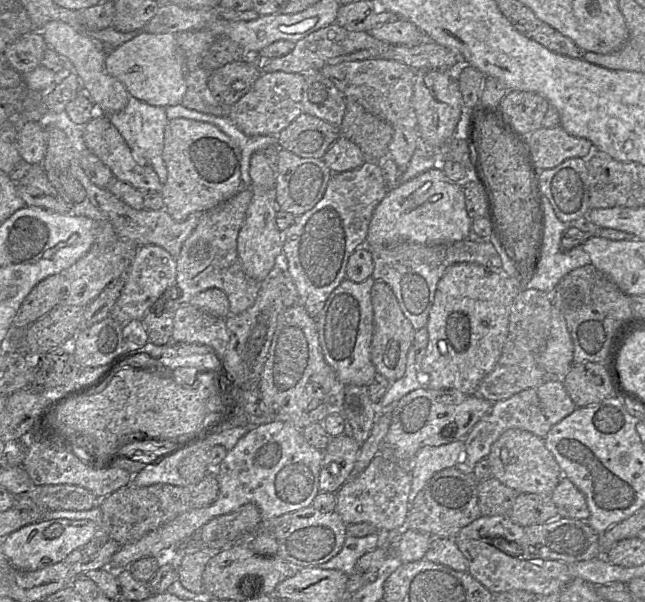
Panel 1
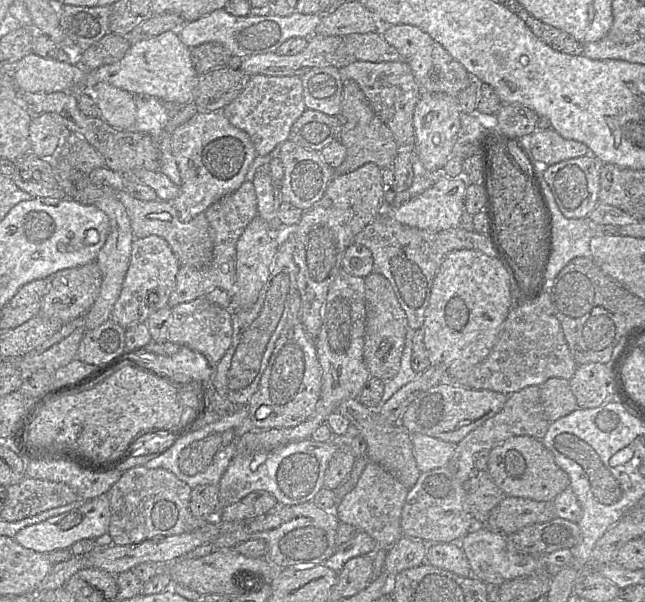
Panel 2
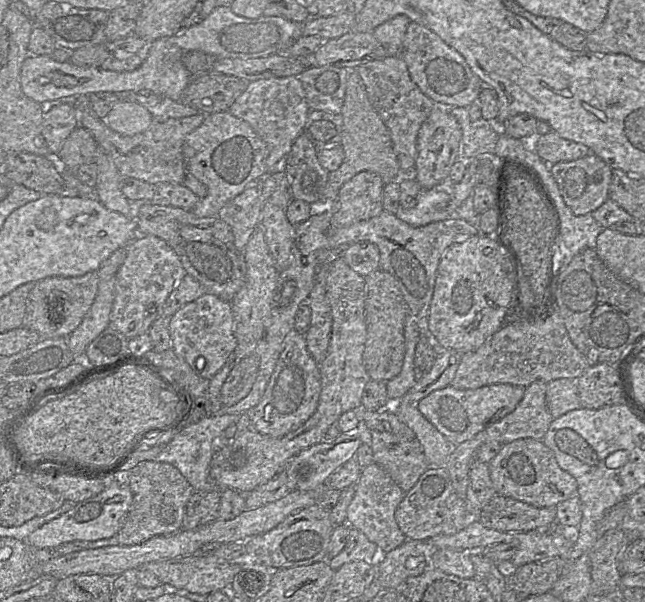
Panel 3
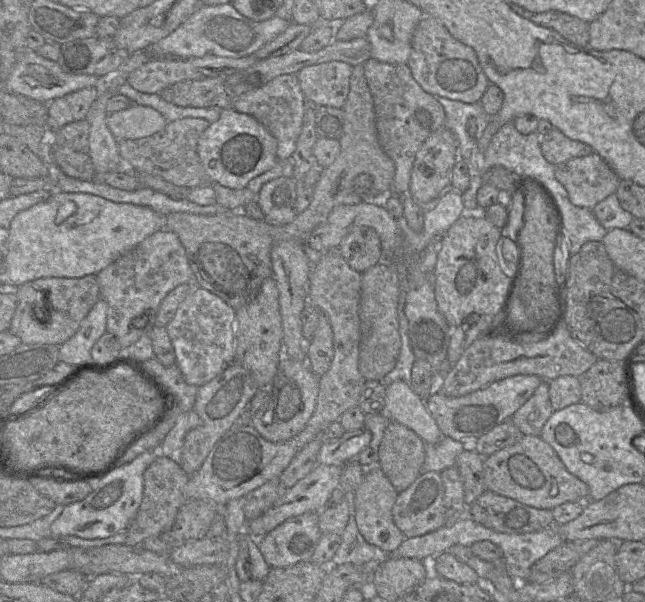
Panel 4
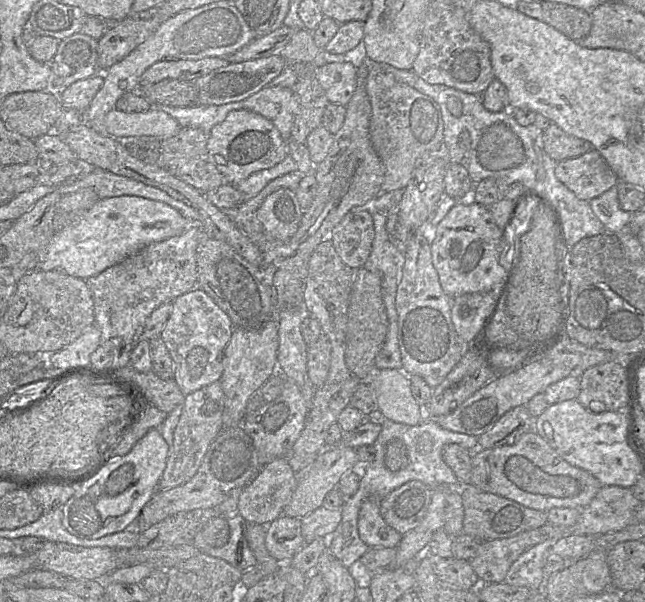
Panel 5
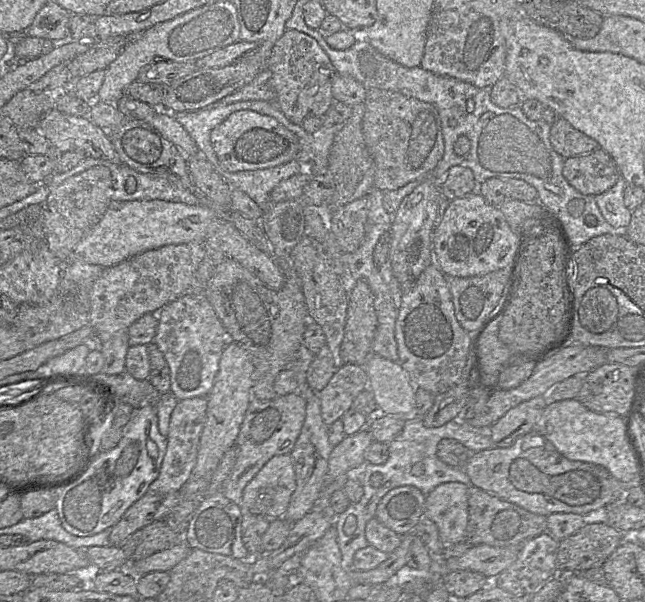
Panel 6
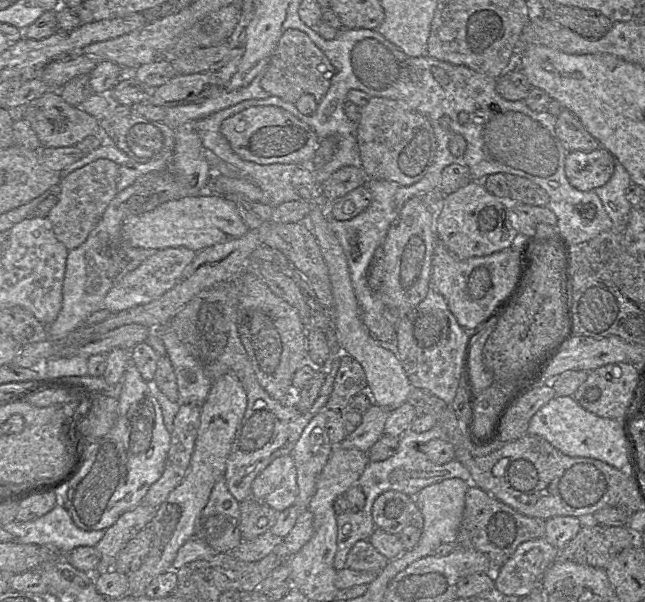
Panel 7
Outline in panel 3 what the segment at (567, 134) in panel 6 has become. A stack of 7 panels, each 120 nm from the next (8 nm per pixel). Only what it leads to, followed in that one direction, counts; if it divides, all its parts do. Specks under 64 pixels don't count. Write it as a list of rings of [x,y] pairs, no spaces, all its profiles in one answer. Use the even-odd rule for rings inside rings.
[[[554,131],[541,135],[536,148],[540,158],[553,164],[595,155],[587,146],[564,139]]]

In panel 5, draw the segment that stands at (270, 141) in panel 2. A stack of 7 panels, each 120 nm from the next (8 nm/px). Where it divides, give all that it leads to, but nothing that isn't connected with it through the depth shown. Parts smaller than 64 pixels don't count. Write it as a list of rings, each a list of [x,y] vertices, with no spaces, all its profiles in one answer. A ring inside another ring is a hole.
[[[266,86],[243,101],[243,110],[249,110],[270,120],[287,143],[293,139],[296,100],[291,88]]]

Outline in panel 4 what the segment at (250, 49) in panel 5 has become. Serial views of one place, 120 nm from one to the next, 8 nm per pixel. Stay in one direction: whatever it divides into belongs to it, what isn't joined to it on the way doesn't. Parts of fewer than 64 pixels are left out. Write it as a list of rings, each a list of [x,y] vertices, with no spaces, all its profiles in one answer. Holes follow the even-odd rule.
[[[291,23],[287,29],[257,50],[253,55],[258,60],[278,57],[300,48],[300,44],[310,34],[313,27]]]

